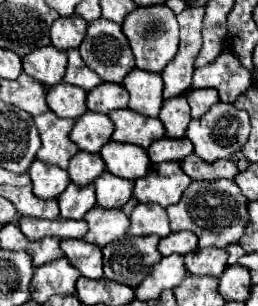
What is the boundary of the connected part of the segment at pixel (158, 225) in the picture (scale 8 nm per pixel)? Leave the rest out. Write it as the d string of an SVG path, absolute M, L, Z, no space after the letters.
M138 203L130 215L132 223L128 229L128 235L158 235L166 237L170 235L170 225L168 225L168 215L160 205L148 205L148 203Z

